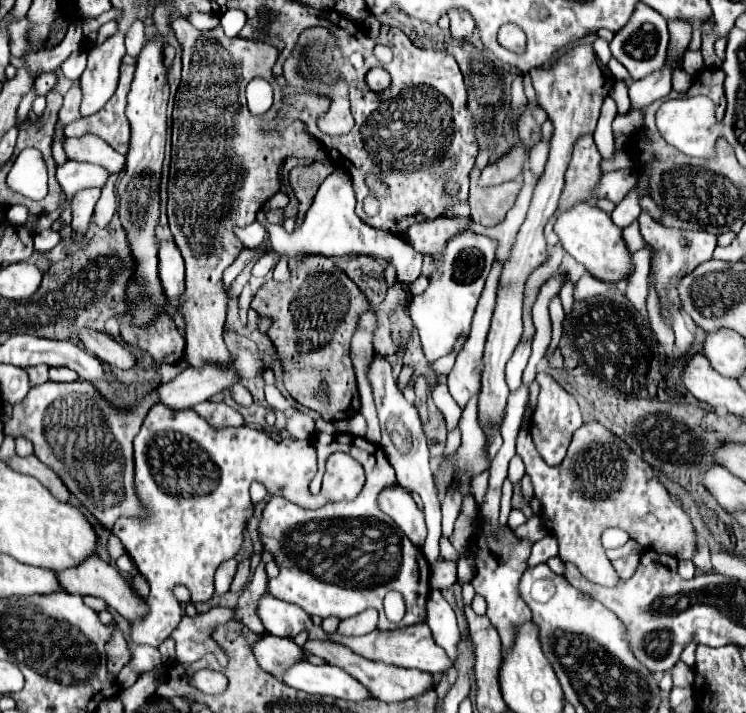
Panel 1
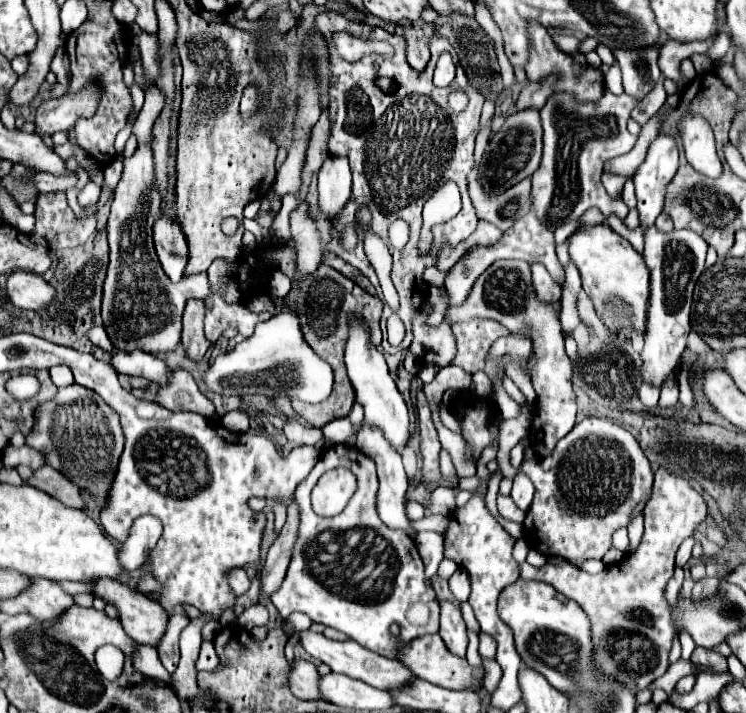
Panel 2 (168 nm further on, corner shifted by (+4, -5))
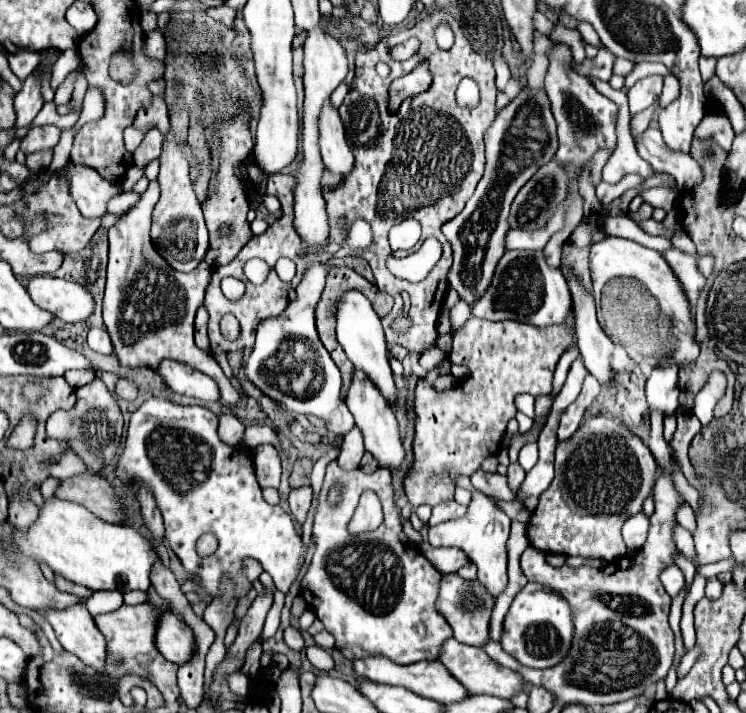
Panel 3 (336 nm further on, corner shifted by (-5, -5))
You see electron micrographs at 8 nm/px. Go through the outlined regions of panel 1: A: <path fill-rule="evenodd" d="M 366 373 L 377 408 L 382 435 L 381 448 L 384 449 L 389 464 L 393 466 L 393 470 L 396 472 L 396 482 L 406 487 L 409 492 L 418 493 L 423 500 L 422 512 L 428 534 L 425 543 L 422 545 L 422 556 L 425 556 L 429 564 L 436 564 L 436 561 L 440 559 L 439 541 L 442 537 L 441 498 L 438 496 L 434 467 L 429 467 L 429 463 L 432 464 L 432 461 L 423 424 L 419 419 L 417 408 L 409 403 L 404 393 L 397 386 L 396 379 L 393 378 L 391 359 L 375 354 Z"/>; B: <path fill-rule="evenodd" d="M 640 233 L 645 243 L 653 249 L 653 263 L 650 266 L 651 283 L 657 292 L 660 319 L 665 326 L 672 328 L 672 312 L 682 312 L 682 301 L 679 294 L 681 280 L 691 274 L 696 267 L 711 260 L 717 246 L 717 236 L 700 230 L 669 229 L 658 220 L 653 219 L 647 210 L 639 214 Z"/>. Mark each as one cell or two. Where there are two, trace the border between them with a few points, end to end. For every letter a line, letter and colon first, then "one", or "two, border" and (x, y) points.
A: one
B: one

